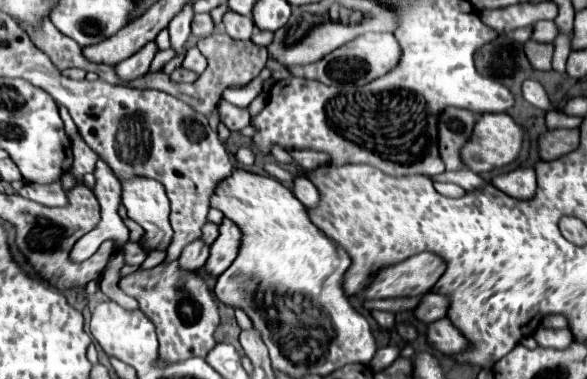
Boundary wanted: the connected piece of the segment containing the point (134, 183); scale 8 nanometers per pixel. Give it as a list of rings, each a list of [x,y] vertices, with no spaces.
[[[146,176],[126,178],[122,180],[122,204],[128,210],[128,218],[146,230],[142,246],[166,250],[174,232],[168,222],[170,202],[164,186]]]

